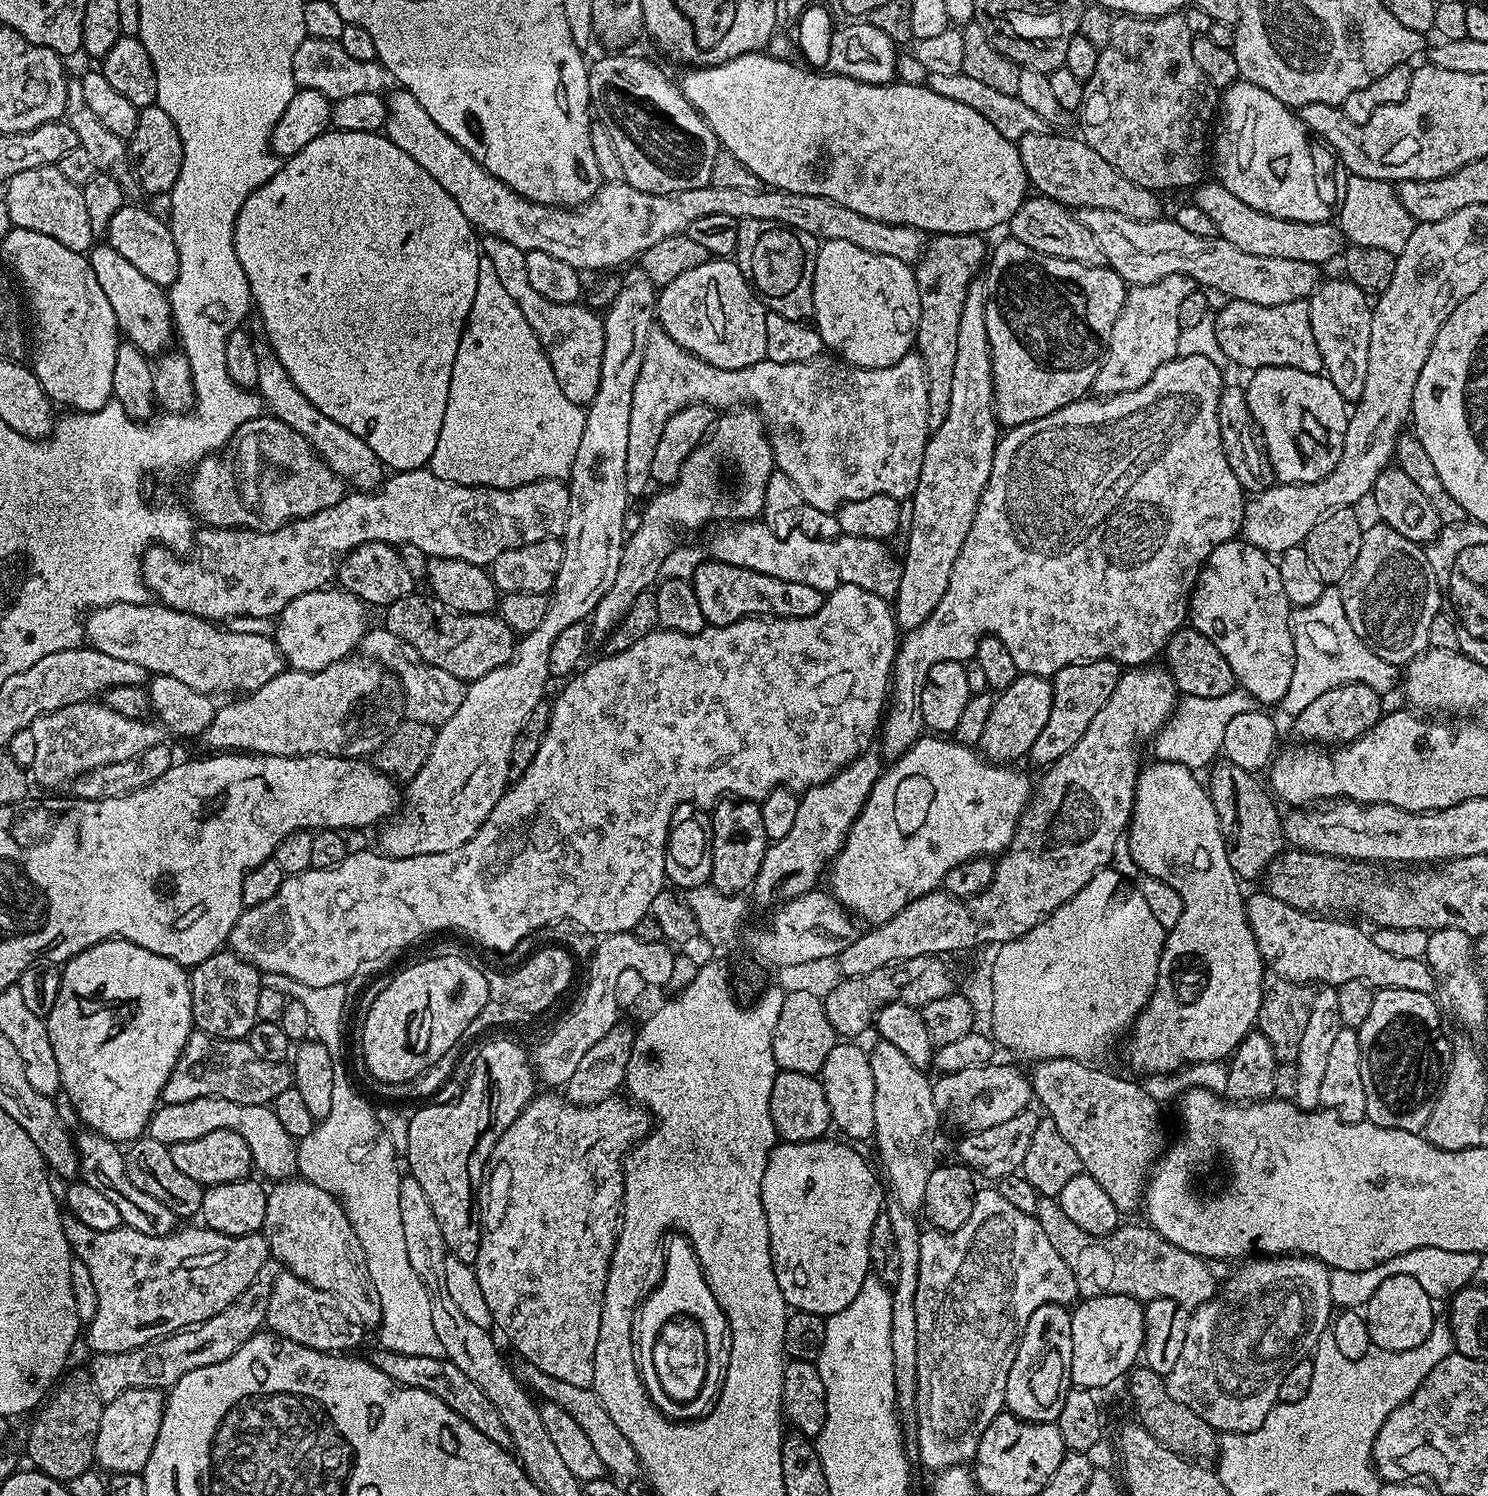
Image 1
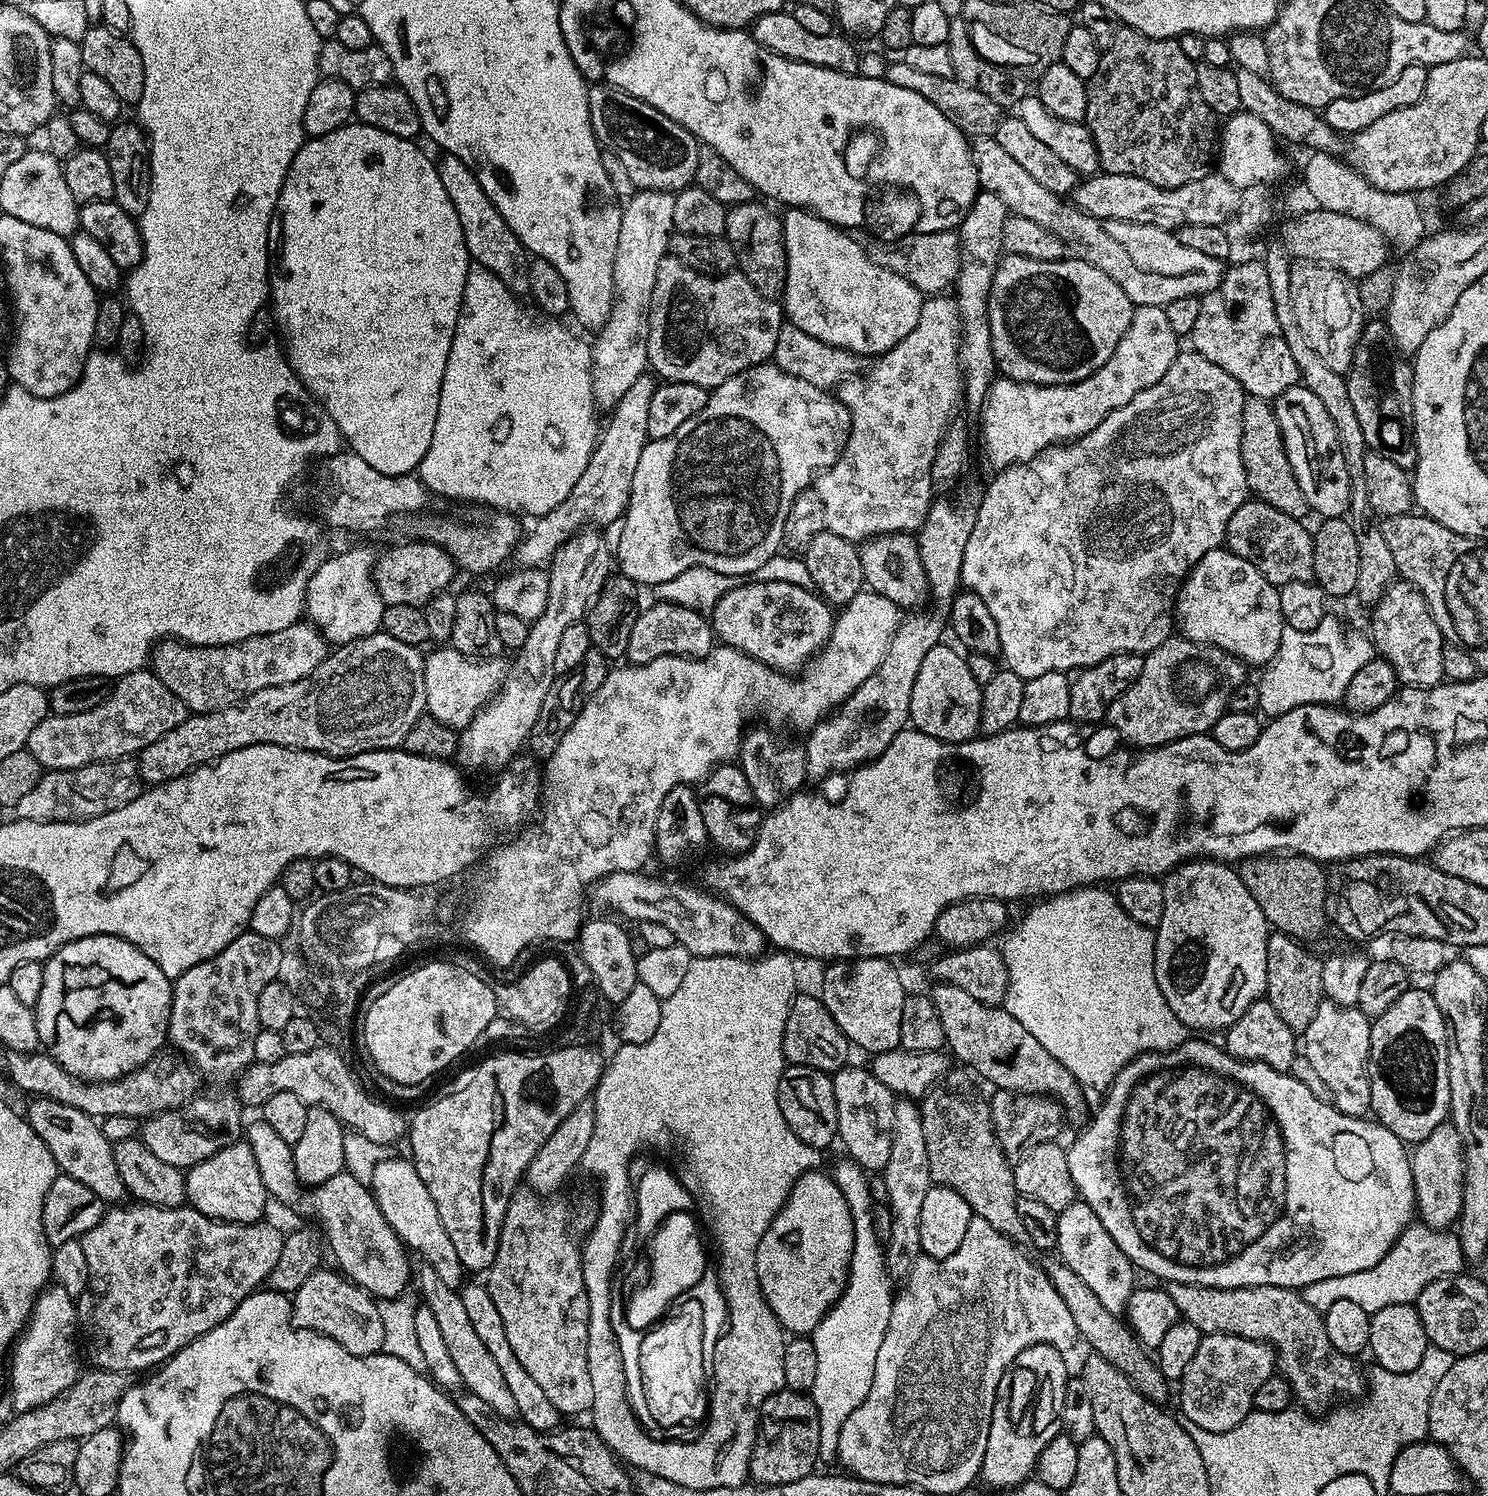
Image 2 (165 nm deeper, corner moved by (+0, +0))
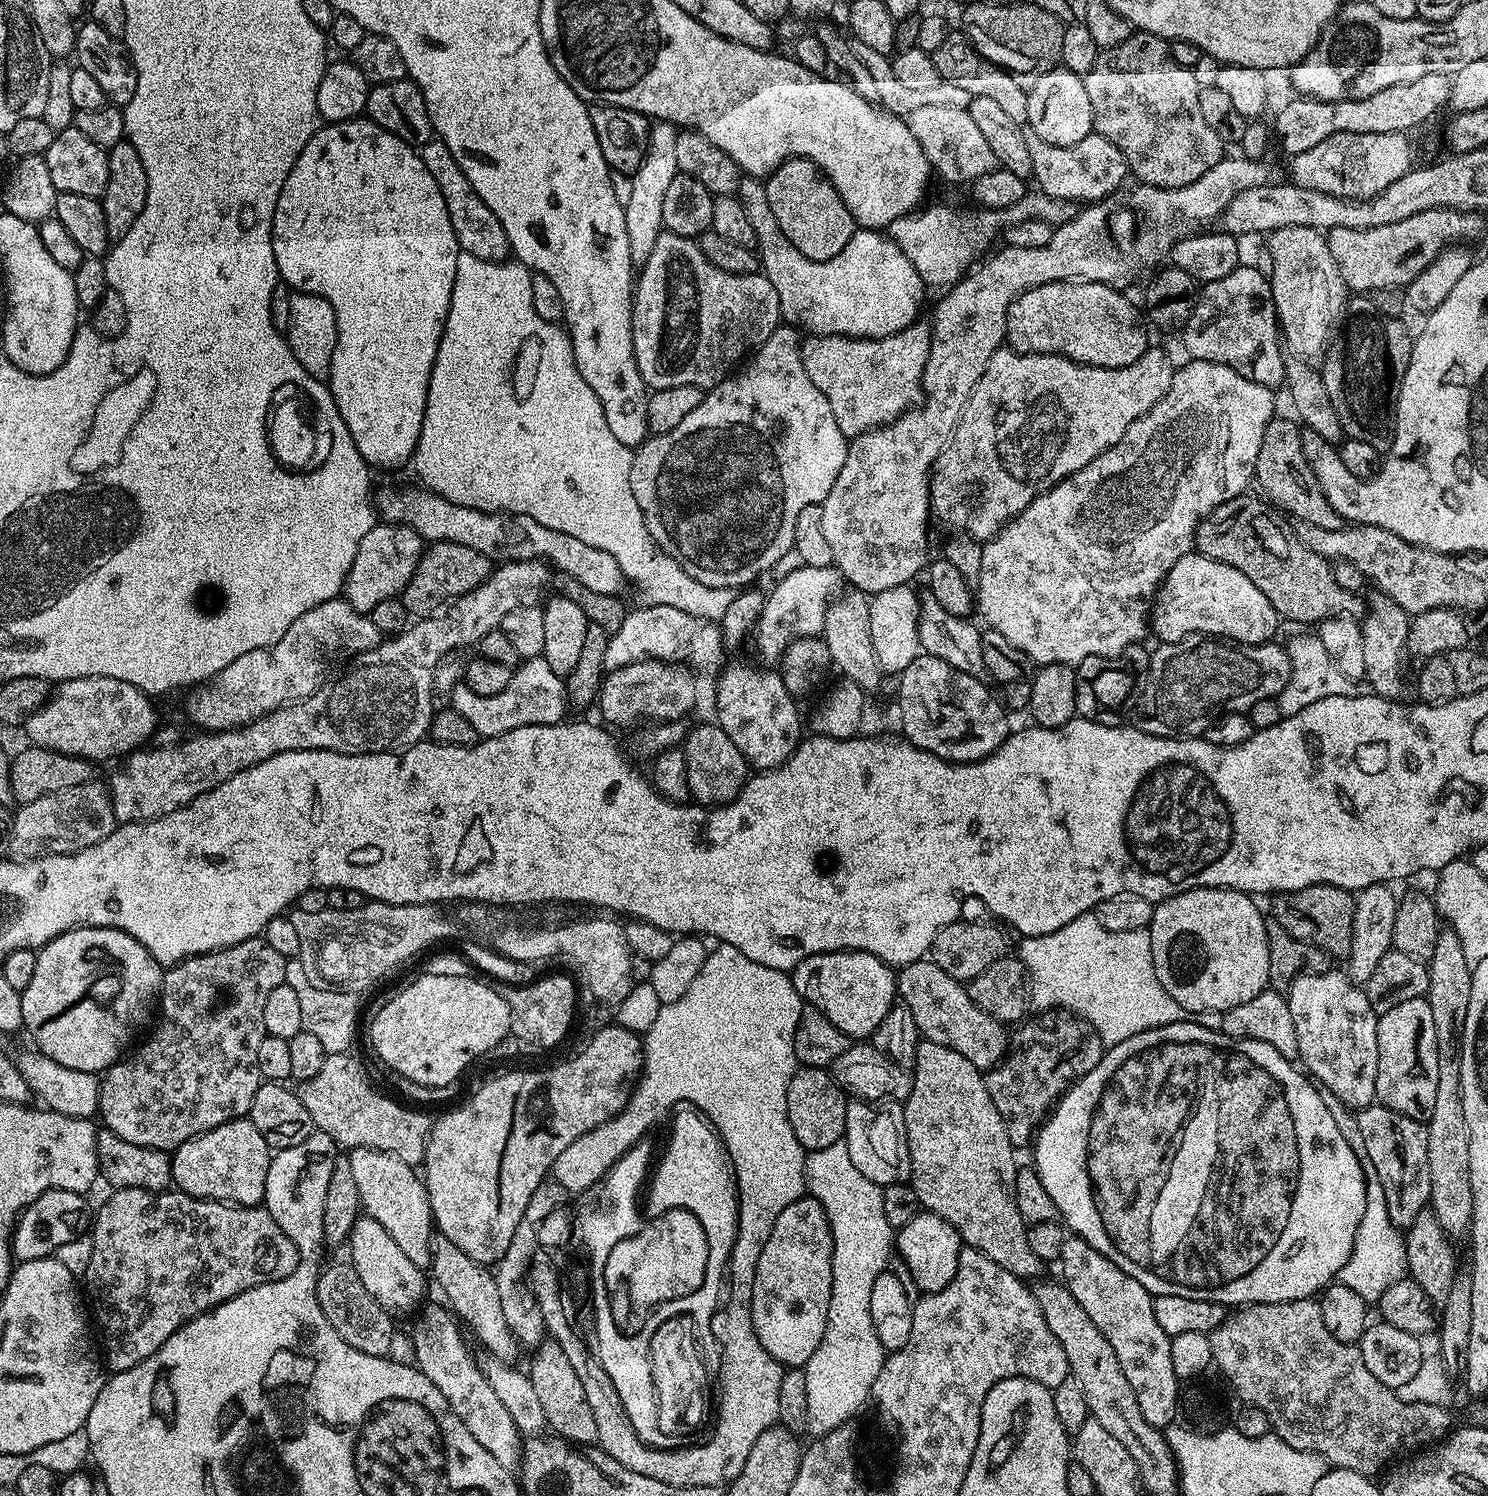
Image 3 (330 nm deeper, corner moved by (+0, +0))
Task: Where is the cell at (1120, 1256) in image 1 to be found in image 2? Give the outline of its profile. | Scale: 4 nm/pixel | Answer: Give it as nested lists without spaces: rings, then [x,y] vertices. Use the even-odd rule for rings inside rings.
[[[1168,1284],[1170,1298],[1174,1298],[1174,1306],[1178,1306],[1181,1317],[1198,1326],[1201,1334],[1209,1332],[1225,1332],[1241,1336],[1247,1340],[1262,1340],[1271,1344],[1276,1354],[1276,1366],[1279,1375],[1286,1378],[1292,1387],[1295,1403],[1309,1414],[1324,1414],[1341,1401],[1348,1402],[1361,1397],[1366,1390],[1366,1376],[1356,1365],[1351,1356],[1334,1350],[1334,1342],[1330,1342],[1326,1334],[1323,1315],[1303,1300],[1301,1293],[1294,1288],[1282,1286],[1246,1286],[1245,1288],[1215,1288],[1214,1286],[1198,1286],[1197,1284]]]

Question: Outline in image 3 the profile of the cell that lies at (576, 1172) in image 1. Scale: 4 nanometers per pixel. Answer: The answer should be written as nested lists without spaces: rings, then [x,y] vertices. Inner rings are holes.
[[[551,1338],[537,1345],[531,1354],[532,1368],[527,1369],[527,1374],[542,1402],[542,1414],[546,1414],[548,1419],[547,1427],[573,1446],[595,1445],[598,1426],[594,1423],[594,1413],[590,1411],[590,1402],[586,1402],[586,1390],[582,1390],[582,1382],[566,1354]]]

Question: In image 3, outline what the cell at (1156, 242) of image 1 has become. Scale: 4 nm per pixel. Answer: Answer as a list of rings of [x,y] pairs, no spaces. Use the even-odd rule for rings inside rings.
[[[918,106],[908,113],[906,119],[910,126],[910,134],[918,138],[918,146],[922,146],[935,175],[937,172],[938,175],[945,176],[950,183],[967,185],[998,167],[994,150],[990,150],[990,142],[986,142],[982,130],[978,130],[967,108]]]

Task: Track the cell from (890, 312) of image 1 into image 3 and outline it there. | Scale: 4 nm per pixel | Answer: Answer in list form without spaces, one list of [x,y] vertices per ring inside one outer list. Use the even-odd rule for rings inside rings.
[[[744,178],[740,182],[738,198],[746,210],[746,218],[750,218],[750,226],[754,226],[762,274],[770,282],[770,286],[778,290],[780,315],[789,325],[799,326],[805,333],[817,336],[861,336],[877,340],[898,334],[906,326],[917,323],[916,311],[919,310],[926,291],[924,279],[920,277],[918,270],[914,270],[914,266],[910,266],[910,258],[906,258],[906,254],[902,254],[899,246],[888,239],[883,231],[865,231],[864,244],[859,244],[859,239],[853,238],[840,260],[830,258],[829,261],[814,264],[783,236],[778,222],[771,214],[770,206],[767,205],[766,192],[765,185],[759,179]]]

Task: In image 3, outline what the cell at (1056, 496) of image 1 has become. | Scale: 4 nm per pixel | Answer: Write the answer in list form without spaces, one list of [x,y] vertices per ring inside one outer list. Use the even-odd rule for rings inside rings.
[[[1189,359],[1172,373],[1170,390],[1142,418],[1135,420],[1122,434],[1117,444],[1110,446],[1094,462],[1082,466],[1072,476],[1067,476],[1061,484],[1056,484],[1048,492],[1044,492],[1034,502],[1026,506],[1013,520],[1009,520],[991,540],[983,541],[982,574],[978,574],[978,582],[974,585],[974,604],[984,615],[984,624],[998,630],[1022,654],[1028,656],[1033,665],[1081,664],[1091,656],[1117,656],[1132,644],[1140,644],[1143,636],[1150,632],[1150,613],[1156,599],[1156,591],[1170,574],[1174,562],[1193,551],[1196,543],[1196,527],[1205,520],[1218,506],[1230,502],[1230,498],[1245,495],[1249,491],[1248,483],[1253,483],[1256,474],[1258,446],[1262,446],[1262,434],[1266,434],[1266,426],[1274,418],[1272,412],[1276,408],[1273,389],[1262,386],[1258,382],[1250,382],[1242,374],[1238,374],[1230,366],[1218,362]]]

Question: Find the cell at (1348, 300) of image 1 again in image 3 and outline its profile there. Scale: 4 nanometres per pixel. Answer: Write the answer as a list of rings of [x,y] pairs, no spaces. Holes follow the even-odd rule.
[[[1282,226],[1268,236],[1268,249],[1272,259],[1270,283],[1276,307],[1276,319],[1287,351],[1313,366],[1323,365],[1328,347],[1336,339],[1345,319],[1344,303],[1350,297],[1350,289],[1344,284],[1342,274],[1330,254],[1327,235],[1321,229],[1306,226]]]

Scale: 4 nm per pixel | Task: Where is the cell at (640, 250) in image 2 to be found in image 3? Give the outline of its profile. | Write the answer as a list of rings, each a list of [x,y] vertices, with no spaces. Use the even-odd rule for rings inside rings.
[[[656,122],[651,125],[648,134],[648,151],[644,160],[631,173],[630,202],[626,202],[626,238],[630,238],[630,254],[633,265],[642,266],[646,258],[650,258],[650,250],[654,250],[654,242],[658,242],[660,233],[665,231],[662,222],[662,202],[666,199],[666,190],[670,182],[680,172],[674,142],[676,141],[677,125],[671,122]]]

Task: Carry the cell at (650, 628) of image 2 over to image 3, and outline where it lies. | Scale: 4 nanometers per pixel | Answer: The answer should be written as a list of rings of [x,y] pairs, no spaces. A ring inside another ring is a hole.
[[[651,658],[611,669],[598,693],[598,705],[605,720],[603,723],[616,729],[683,721],[683,716],[696,704],[696,680],[691,674],[687,667],[679,663]]]

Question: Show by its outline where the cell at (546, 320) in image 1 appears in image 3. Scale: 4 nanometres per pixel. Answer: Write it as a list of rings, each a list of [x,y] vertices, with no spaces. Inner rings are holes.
[[[438,138],[432,139],[428,144],[419,145],[418,151],[422,162],[426,162],[426,170],[434,174],[438,182],[438,190],[442,190],[442,199],[446,201],[446,214],[450,214],[450,226],[454,226],[454,238],[458,238],[460,251],[474,254],[474,258],[504,262],[509,259],[510,249],[506,230],[502,230],[502,222],[494,218],[494,210],[478,198],[478,190],[470,186],[470,178],[458,166],[454,154]]]

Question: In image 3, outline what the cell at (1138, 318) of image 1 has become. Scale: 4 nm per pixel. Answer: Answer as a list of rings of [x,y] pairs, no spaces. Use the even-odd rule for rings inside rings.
[[[1007,346],[1000,347],[990,358],[982,378],[978,378],[978,382],[958,418],[956,428],[952,431],[952,437],[949,438],[947,446],[941,450],[934,462],[932,475],[928,481],[932,495],[931,515],[935,519],[937,516],[946,527],[953,528],[951,530],[953,533],[970,536],[973,540],[981,542],[991,540],[1009,520],[1013,520],[1022,510],[1026,510],[1026,506],[1030,502],[1034,502],[1034,498],[1048,492],[1056,484],[1061,484],[1067,476],[1072,476],[1078,470],[1082,470],[1082,466],[1094,462],[1094,458],[1098,458],[1110,446],[1117,444],[1122,438],[1122,434],[1126,434],[1128,427],[1138,418],[1142,418],[1142,414],[1149,412],[1168,393],[1173,371],[1174,363],[1172,364],[1171,358],[1156,346],[1146,349],[1142,358],[1138,358],[1138,362],[1121,368],[1099,368],[1089,364],[1076,364],[1064,356],[1043,356],[1029,352],[1021,354],[1013,352]]]

